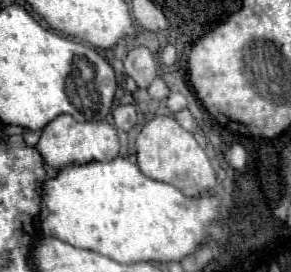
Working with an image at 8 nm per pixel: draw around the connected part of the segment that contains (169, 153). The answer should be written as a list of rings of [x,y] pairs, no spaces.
[[[156,116],[144,124],[136,138],[136,156],[142,174],[160,182],[180,186],[184,194],[202,194],[212,190],[216,184],[216,172],[212,170],[206,152],[200,148],[196,138],[188,130],[184,130],[172,116]]]

